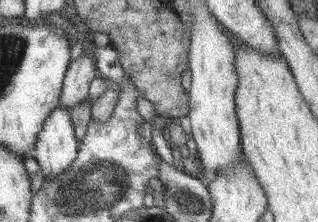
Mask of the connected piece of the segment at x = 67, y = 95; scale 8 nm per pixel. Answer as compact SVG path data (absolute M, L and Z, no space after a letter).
M80 56L74 60L66 74L64 94L62 94L62 108L76 108L82 102L90 100L92 82L100 76L100 70L96 68L94 56Z

